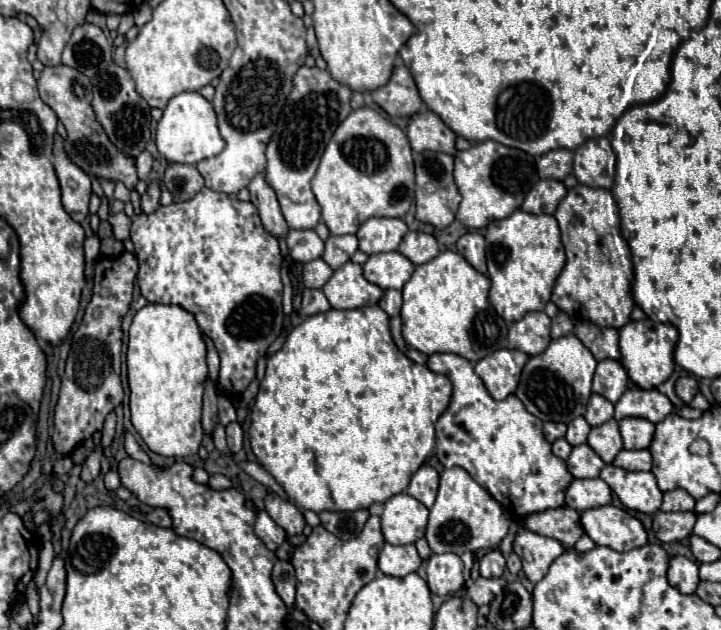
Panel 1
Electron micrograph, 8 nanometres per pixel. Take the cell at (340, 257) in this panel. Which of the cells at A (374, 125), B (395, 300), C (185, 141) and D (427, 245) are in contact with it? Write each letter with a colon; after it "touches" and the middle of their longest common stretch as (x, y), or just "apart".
A: touches (342, 234)
B: apart
C: apart
D: apart

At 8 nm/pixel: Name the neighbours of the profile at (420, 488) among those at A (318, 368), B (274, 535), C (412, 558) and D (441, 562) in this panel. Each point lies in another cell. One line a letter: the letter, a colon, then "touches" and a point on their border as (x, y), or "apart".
A: touches (412, 474)
B: apart
C: apart
D: apart

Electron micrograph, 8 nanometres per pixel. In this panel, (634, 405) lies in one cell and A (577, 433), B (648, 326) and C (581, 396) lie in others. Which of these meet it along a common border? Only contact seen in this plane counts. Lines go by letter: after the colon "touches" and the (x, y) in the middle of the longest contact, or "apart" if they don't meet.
A: apart
B: touches (647, 389)
C: apart

